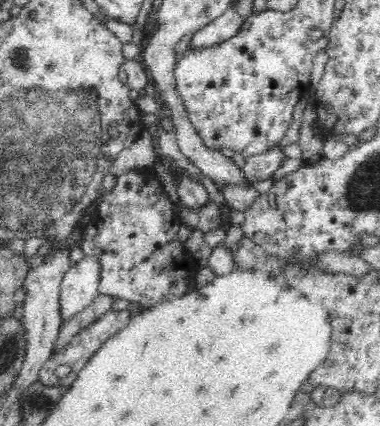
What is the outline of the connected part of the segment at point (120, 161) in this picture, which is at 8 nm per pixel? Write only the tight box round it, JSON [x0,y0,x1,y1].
[112,129,157,176]

